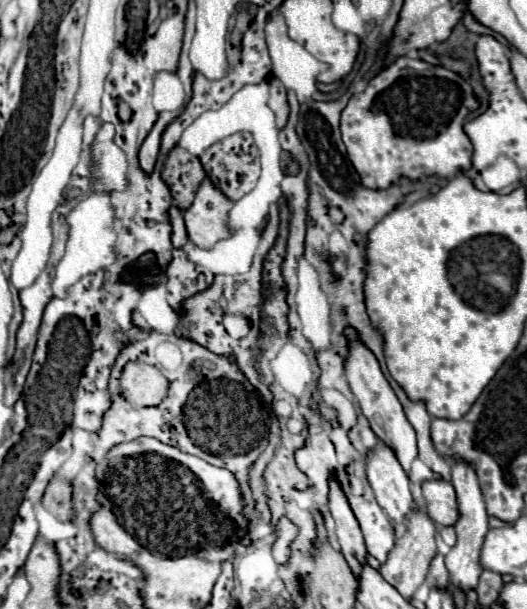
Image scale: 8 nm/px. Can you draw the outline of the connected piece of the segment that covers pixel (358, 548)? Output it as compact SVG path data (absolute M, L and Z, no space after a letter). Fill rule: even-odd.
M329 475L329 509L335 519L335 533L341 545L341 553L345 555L349 567L355 575L361 573L361 563L365 563L365 541L359 529L359 523L349 507L349 501L337 481L337 477Z

